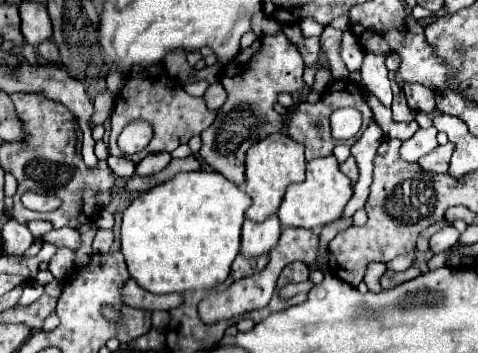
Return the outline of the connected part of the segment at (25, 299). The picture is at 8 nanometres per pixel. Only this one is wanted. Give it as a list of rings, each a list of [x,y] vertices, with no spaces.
[[[29,283],[25,289],[23,289],[23,297],[21,297],[21,301],[19,301],[19,305],[29,305],[29,303],[33,303],[35,299],[39,299],[43,295],[43,285],[39,285],[39,283]]]

